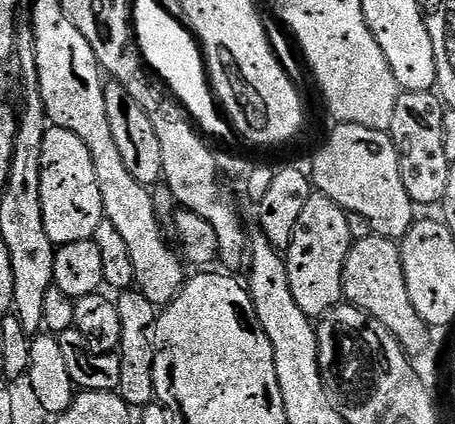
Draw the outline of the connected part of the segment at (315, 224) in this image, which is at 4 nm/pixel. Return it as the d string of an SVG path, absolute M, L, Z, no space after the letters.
M317 192L311 193L296 224L292 244L284 251L292 296L296 296L296 304L300 304L300 308L312 320L321 319L343 301L342 273L352 245L349 218L350 214L331 198Z

